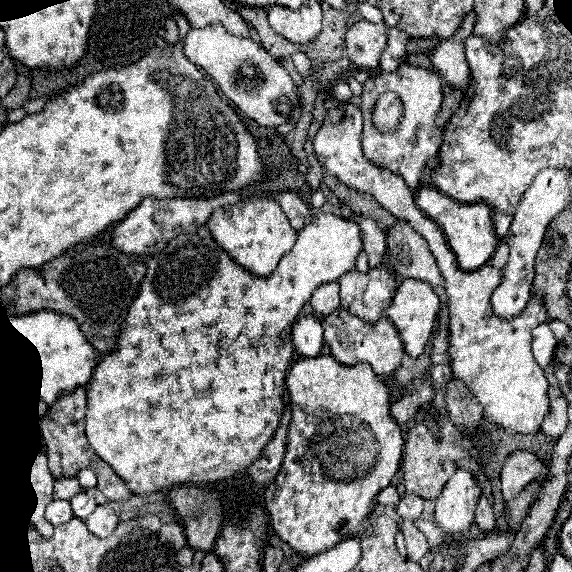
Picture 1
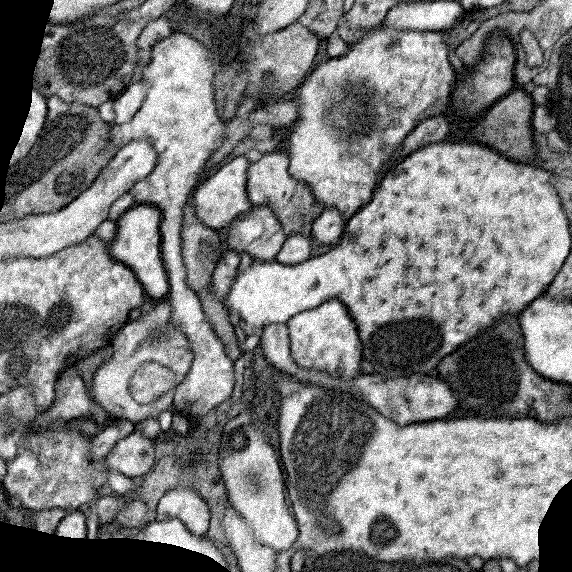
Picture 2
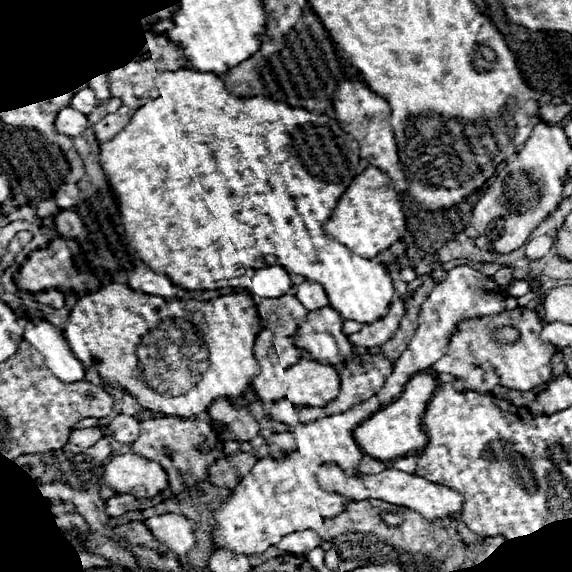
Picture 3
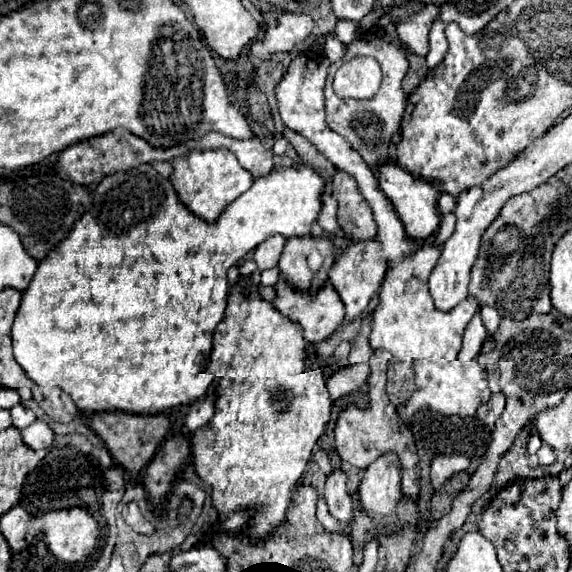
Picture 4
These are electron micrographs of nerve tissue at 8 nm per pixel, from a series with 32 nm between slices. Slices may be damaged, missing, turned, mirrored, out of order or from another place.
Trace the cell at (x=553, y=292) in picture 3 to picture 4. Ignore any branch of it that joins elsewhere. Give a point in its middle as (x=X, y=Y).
(x=352, y=2)

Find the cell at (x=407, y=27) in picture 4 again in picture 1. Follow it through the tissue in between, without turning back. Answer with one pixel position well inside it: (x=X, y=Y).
(x=533, y=100)

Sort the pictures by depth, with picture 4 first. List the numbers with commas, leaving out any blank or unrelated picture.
4, 2, 1, 3

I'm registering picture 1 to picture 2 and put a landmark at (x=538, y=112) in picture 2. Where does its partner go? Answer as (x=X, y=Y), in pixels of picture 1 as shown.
(x=180, y=538)

